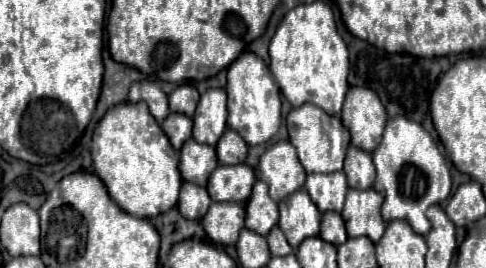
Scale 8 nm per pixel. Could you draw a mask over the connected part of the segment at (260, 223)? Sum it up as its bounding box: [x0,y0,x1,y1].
[245,181,279,235]

